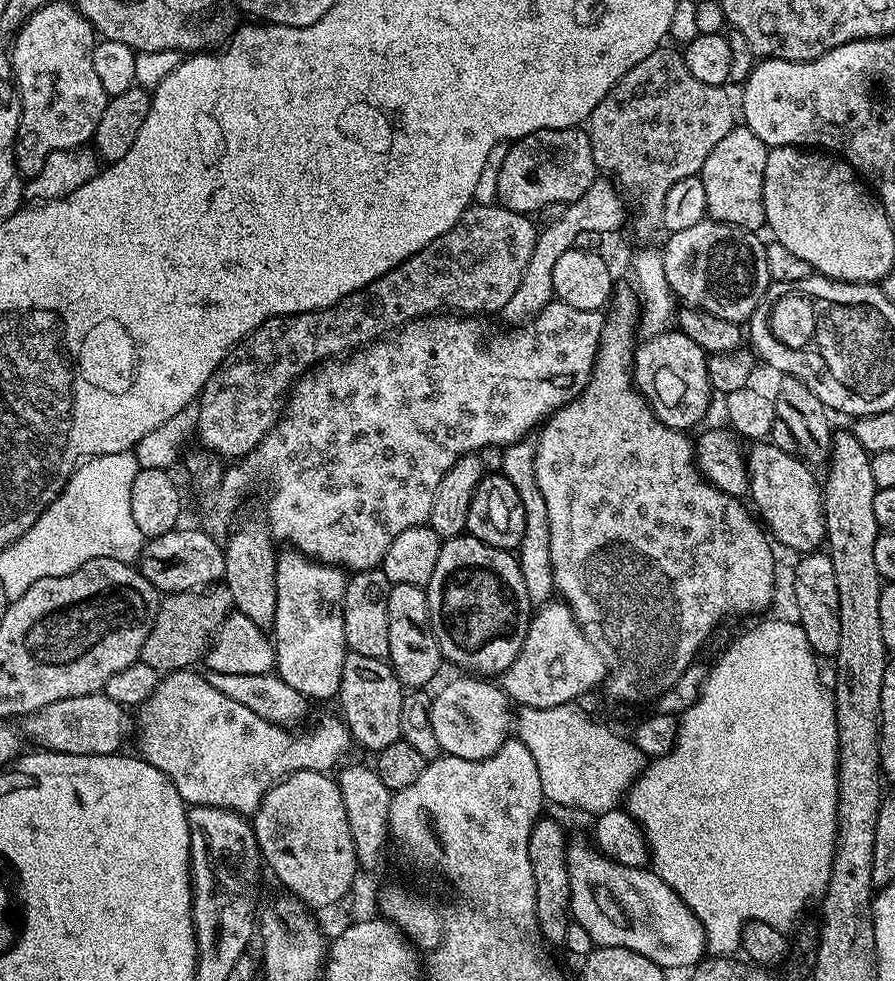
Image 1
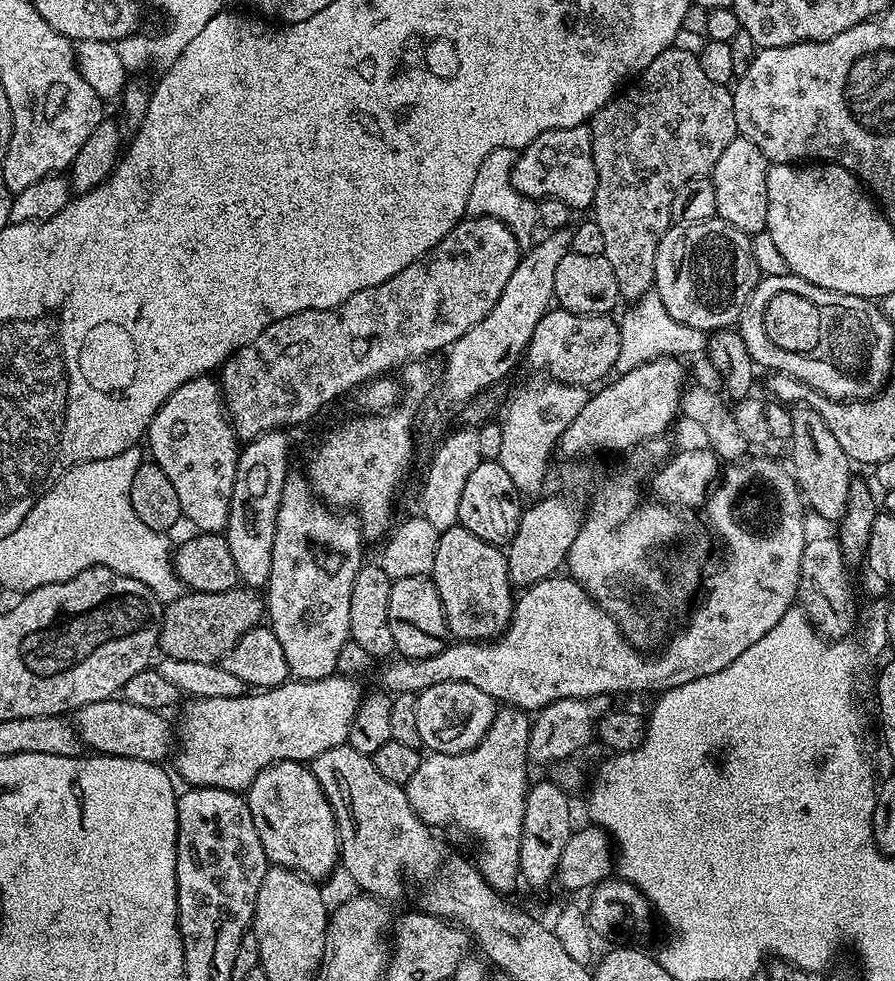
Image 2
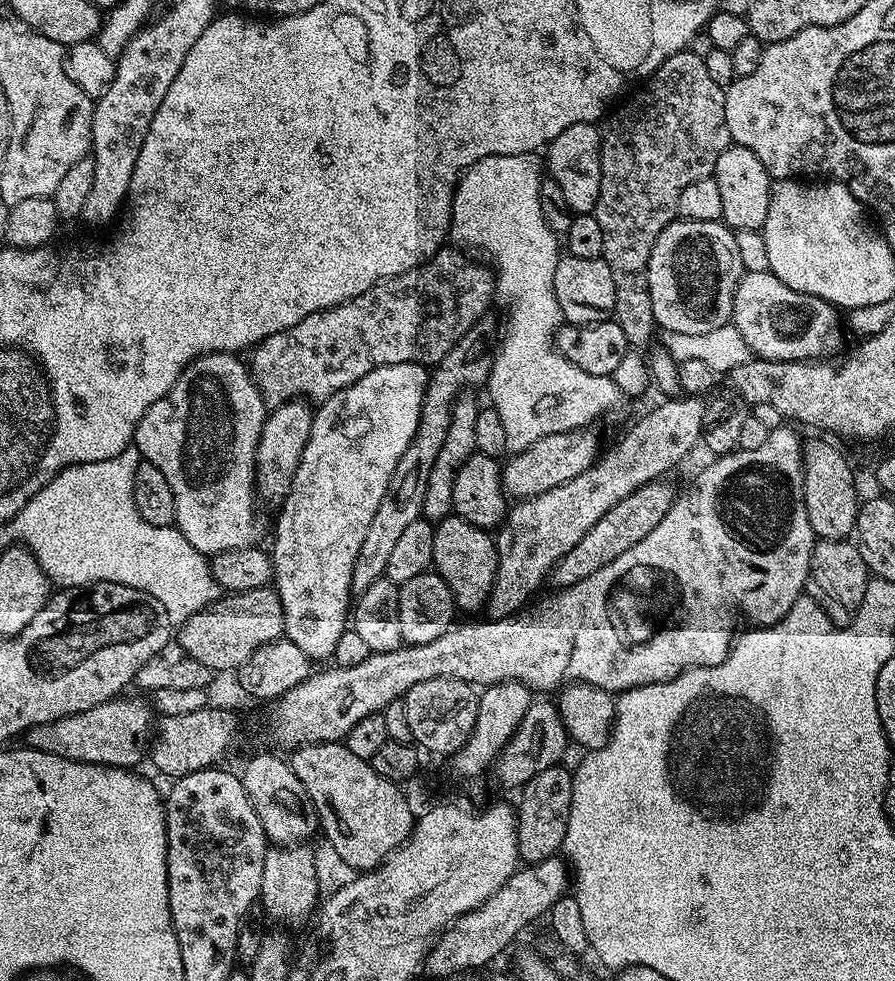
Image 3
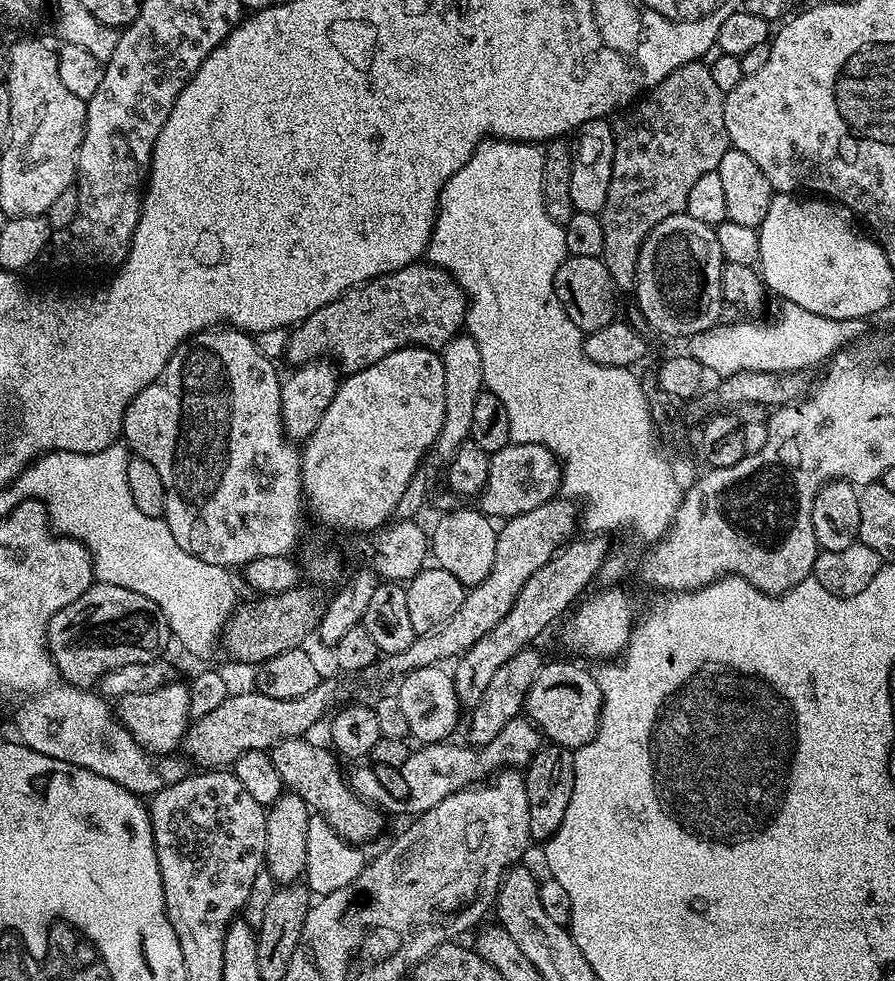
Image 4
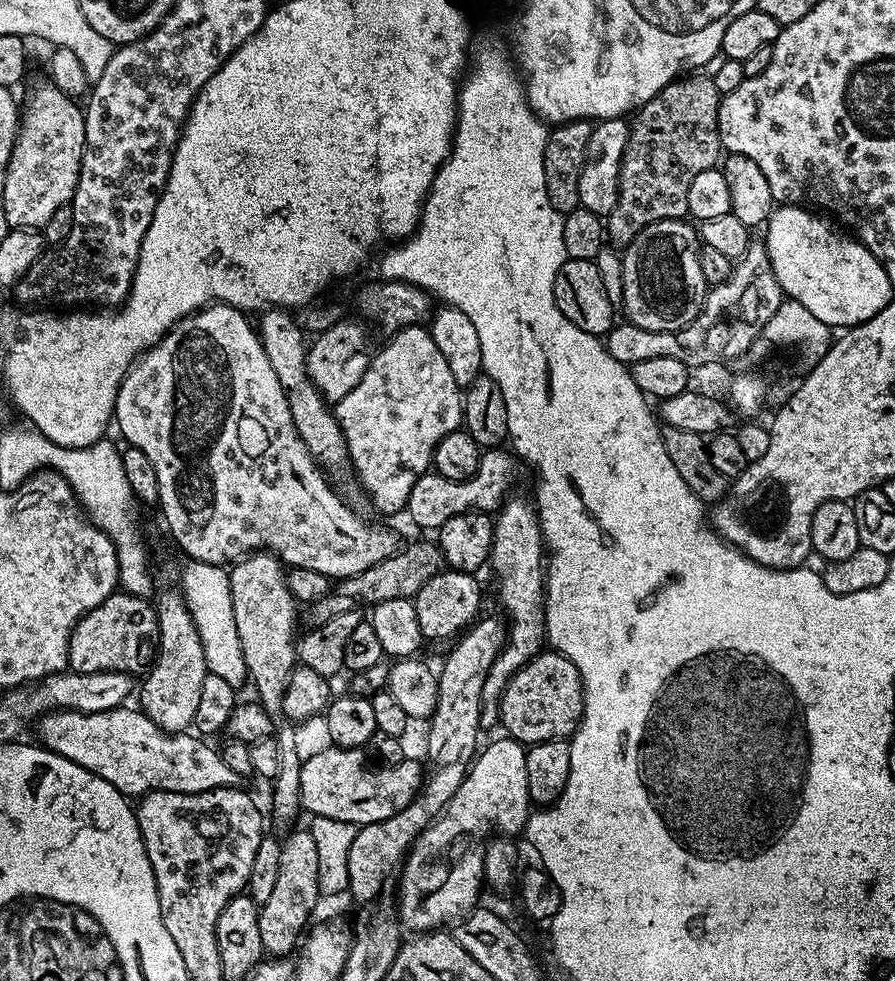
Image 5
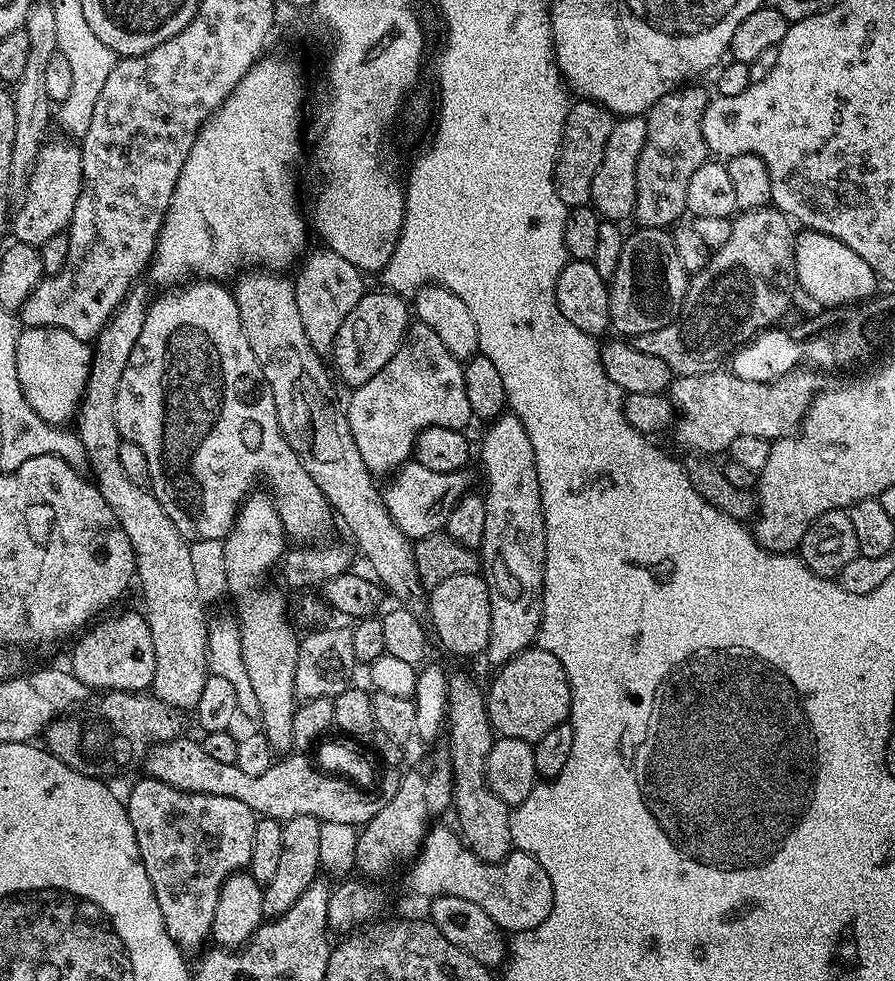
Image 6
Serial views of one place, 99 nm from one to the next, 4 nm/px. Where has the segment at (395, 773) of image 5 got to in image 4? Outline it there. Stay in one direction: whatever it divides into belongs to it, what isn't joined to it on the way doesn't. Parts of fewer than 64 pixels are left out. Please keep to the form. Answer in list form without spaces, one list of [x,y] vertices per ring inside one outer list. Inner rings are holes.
[[[521,714],[510,718],[510,722],[506,722],[506,726],[502,726],[502,731],[490,742],[479,746],[452,743],[420,744],[417,752],[416,749],[409,751],[406,762],[402,762],[398,769],[400,788],[394,789],[393,792],[380,781],[381,773],[372,766],[353,767],[356,769],[353,770],[352,776],[350,772],[352,789],[360,795],[361,800],[376,805],[385,813],[393,812],[396,816],[408,815],[408,818],[415,818],[426,810],[434,810],[434,806],[438,806],[442,798],[450,798],[450,794],[458,794],[458,790],[463,788],[483,784],[497,772],[527,769],[534,754],[541,750],[542,737],[540,729],[527,715]]]

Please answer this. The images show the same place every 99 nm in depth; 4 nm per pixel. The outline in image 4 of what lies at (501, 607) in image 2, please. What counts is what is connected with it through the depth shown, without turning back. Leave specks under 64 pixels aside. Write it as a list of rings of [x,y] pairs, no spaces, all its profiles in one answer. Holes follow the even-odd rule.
[[[457,506],[443,513],[433,528],[430,528],[430,556],[439,567],[450,570],[458,582],[471,586],[482,582],[494,566],[494,546],[496,545],[497,525],[475,507]]]

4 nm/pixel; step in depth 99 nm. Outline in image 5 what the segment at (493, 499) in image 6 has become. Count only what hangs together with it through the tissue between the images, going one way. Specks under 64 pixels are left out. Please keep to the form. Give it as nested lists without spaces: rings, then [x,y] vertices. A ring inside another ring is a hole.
[[[509,499],[504,507],[495,513],[492,525],[492,551],[490,553],[490,568],[496,571],[496,588],[500,591],[500,604],[508,615],[506,627],[508,639],[505,640],[498,658],[494,658],[494,666],[490,666],[490,674],[486,674],[486,682],[482,682],[482,706],[480,707],[480,727],[497,727],[500,719],[500,695],[506,686],[518,674],[522,666],[526,666],[546,648],[546,633],[544,631],[544,605],[546,603],[546,572],[542,565],[546,560],[546,541],[540,530],[539,515],[531,503],[524,500]]]

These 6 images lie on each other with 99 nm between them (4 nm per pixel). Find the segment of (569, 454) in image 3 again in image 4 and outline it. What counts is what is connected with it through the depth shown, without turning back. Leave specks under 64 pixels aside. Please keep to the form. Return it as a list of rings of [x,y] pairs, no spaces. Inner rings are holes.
[[[513,442],[491,453],[488,461],[490,470],[484,487],[480,489],[478,508],[489,518],[503,522],[518,514],[526,514],[526,510],[542,506],[560,492],[560,461],[546,446]]]

